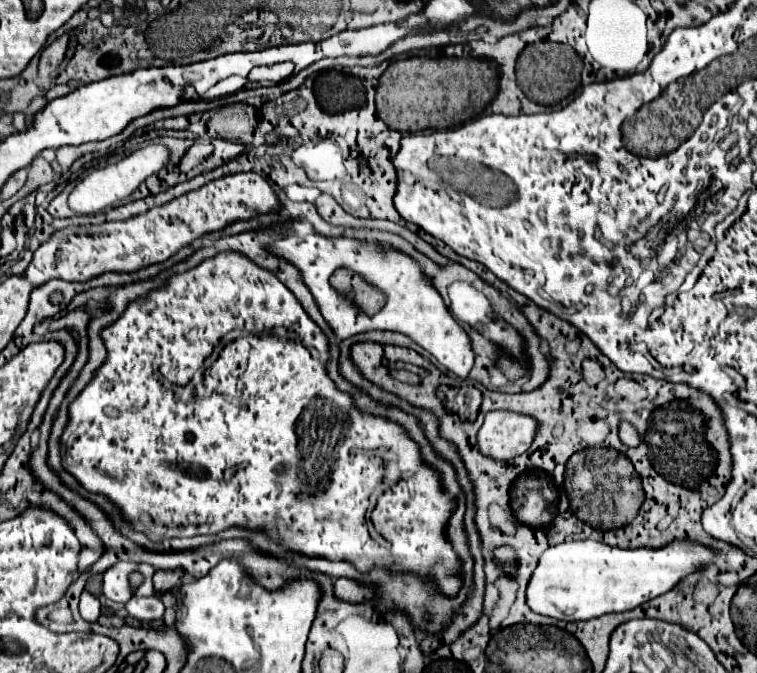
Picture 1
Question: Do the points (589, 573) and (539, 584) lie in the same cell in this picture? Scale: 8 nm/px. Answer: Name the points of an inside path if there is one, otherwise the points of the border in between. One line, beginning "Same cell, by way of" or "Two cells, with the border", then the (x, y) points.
Same cell, by way of (564, 577)

